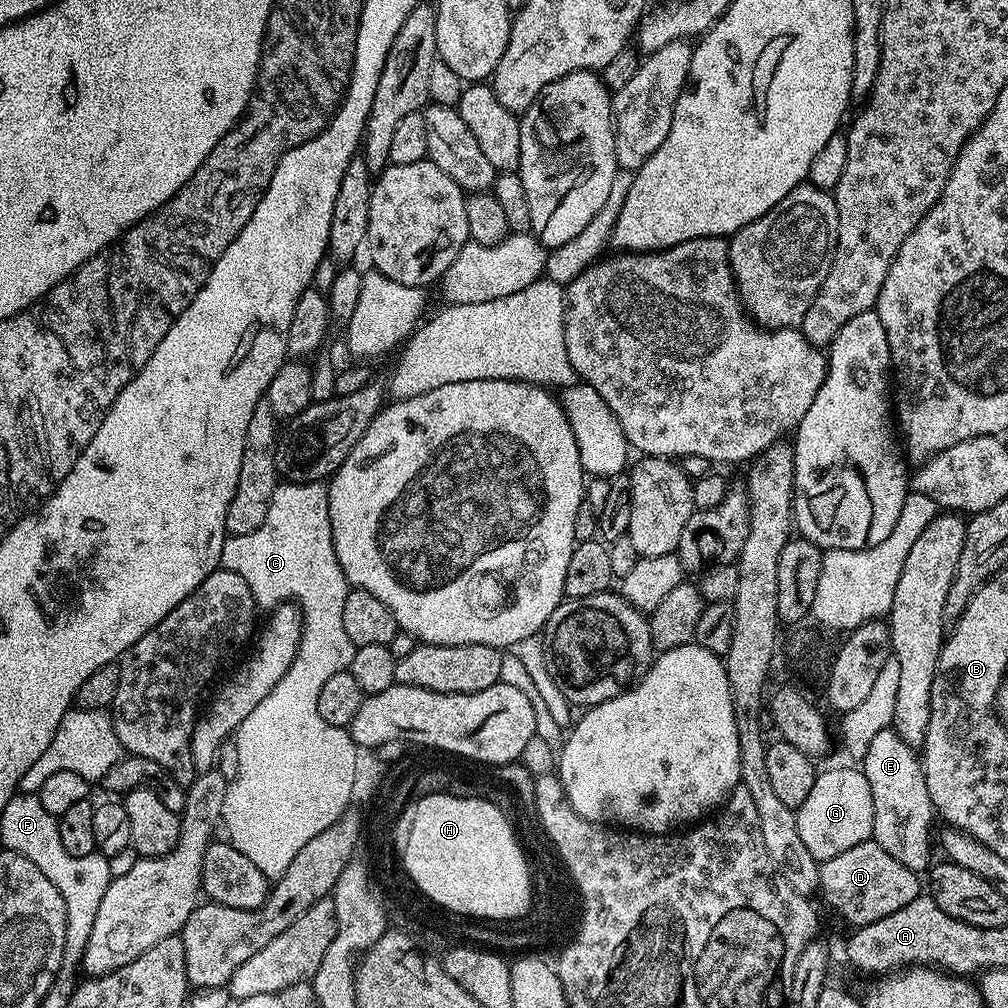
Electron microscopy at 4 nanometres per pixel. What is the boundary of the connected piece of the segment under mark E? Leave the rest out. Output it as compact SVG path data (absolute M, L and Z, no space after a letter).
M889 726L879 731L870 742L870 750L866 750L862 761L862 770L866 774L866 782L870 782L870 794L874 798L872 839L882 846L882 850L886 850L886 854L902 862L902 866L917 874L927 873L934 860L932 844L928 841L934 809L926 790L926 778L917 749L911 748Z

